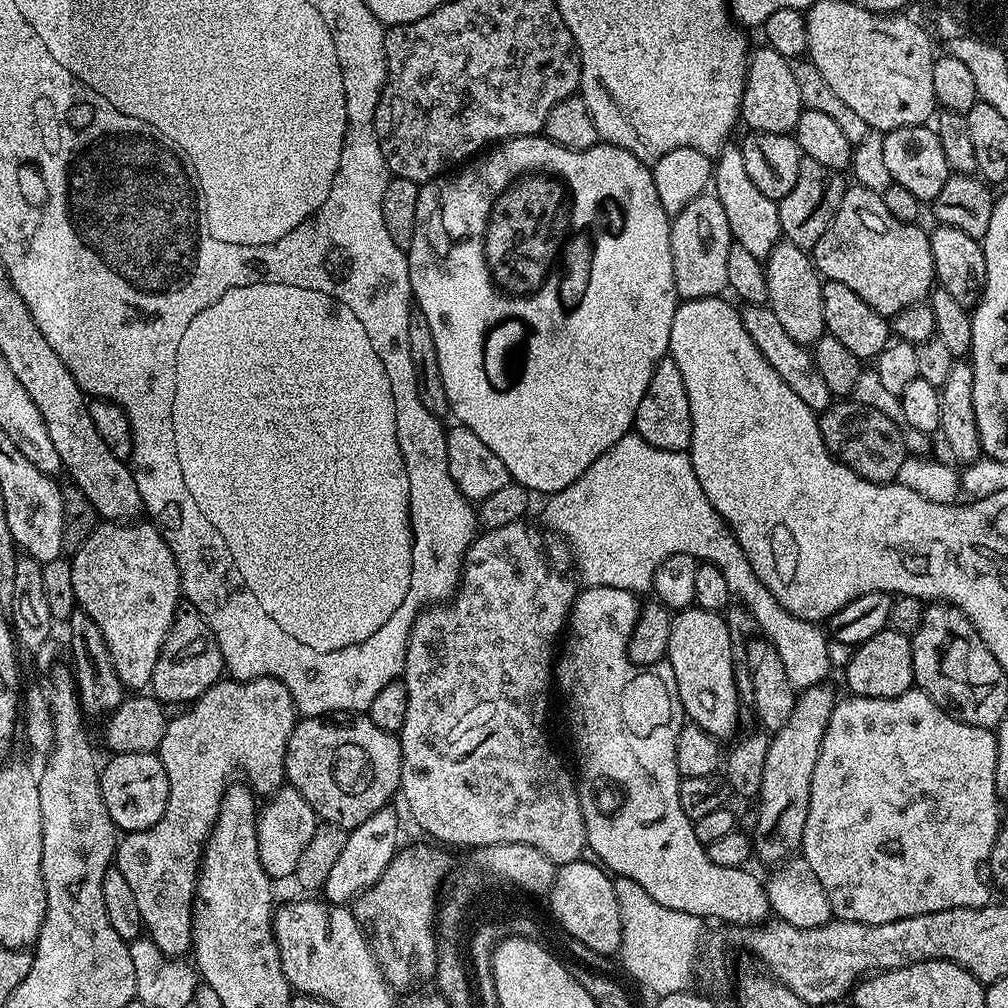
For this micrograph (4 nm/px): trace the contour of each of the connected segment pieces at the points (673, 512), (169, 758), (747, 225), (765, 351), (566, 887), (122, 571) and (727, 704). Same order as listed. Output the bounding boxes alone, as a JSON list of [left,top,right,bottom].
[[544,434,832,690],[114,676,298,958],[714,146,782,261],[739,304,834,414],[546,858,622,958],[71,523,182,690],[666,606,742,742]]

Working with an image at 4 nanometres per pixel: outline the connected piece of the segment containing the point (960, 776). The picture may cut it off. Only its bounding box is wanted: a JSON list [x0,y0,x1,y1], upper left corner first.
[800,690,1002,924]

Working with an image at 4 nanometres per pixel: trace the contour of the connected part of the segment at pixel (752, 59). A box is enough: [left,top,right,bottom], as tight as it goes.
[740,46,805,134]

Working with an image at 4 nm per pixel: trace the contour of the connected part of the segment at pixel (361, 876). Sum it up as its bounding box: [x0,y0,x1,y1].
[322,806,401,905]

